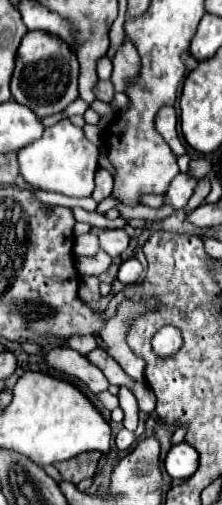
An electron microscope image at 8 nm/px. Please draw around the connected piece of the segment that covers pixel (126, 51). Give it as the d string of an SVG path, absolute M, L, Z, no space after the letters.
M128 39L124 41L124 45L118 49L112 63L114 63L114 71L112 71L114 89L124 93L126 85L130 85L128 81L134 79L136 75L140 75L140 55L138 55L136 47L132 45L132 41L128 41Z

